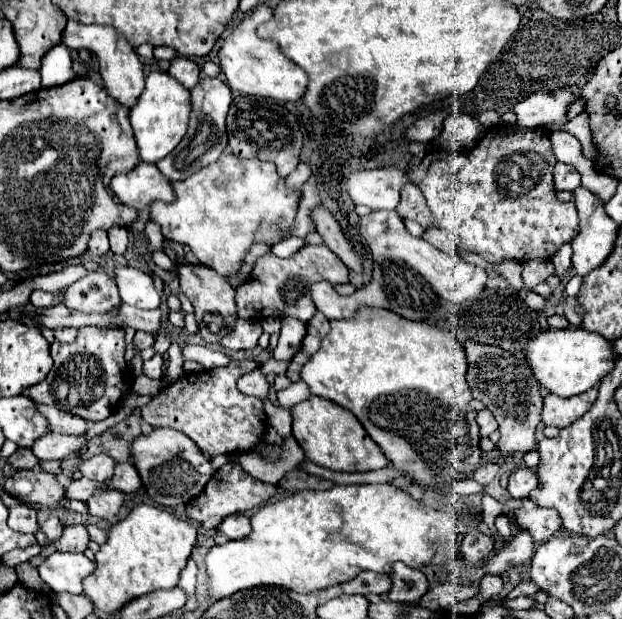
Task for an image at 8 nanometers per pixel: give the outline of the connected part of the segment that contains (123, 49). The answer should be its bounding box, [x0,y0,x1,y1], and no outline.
[63,19,145,107]

